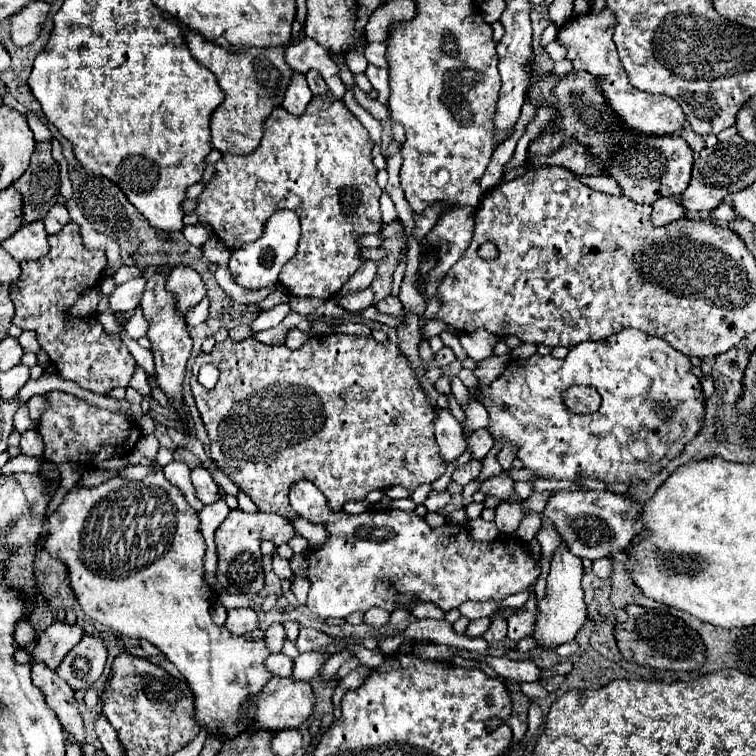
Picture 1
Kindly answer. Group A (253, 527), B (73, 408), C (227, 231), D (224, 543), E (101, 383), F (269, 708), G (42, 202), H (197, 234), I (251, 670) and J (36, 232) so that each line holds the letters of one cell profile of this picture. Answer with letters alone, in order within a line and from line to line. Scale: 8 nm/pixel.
A D
B
C
E
F
G
H
I
J

